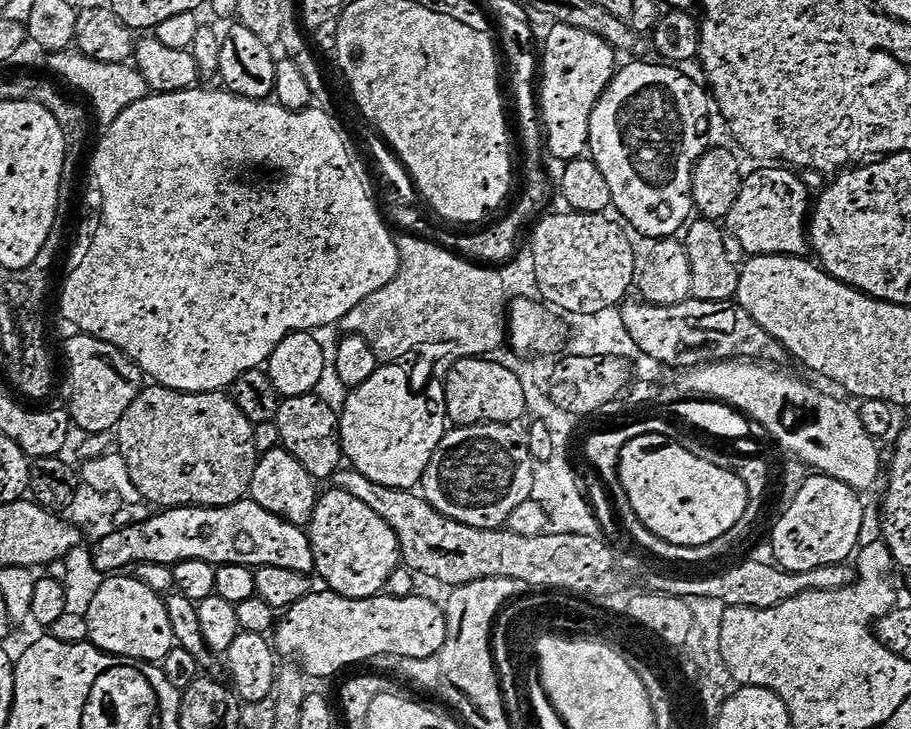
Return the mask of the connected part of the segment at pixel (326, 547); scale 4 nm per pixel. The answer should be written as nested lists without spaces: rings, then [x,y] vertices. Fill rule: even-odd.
[[[331,490],[319,497],[316,513],[312,516],[310,525],[310,539],[314,558],[316,559],[315,571],[329,584],[331,591],[337,596],[345,596],[351,600],[369,600],[381,595],[387,589],[389,578],[396,573],[402,564],[402,547],[395,531],[384,519],[366,506],[354,494]]]

